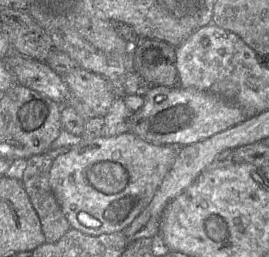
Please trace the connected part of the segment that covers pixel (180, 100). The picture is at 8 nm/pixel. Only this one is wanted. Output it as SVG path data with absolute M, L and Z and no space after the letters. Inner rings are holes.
M152 86L143 97L143 106L133 113L130 132L155 145L189 146L234 127L248 118L239 105L214 93L195 88Z

